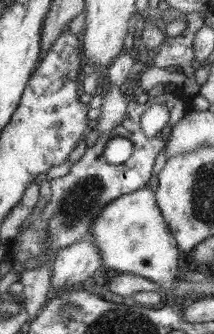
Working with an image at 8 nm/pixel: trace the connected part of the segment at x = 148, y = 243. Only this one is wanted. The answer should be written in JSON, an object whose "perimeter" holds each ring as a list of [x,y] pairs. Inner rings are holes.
{"perimeter":[[[151,188],[126,193],[104,205],[100,215],[92,221],[87,237],[95,241],[97,249],[100,249],[102,265],[108,269],[146,277],[164,288],[164,296],[171,293],[172,282],[179,277],[178,258],[181,252]]]}

